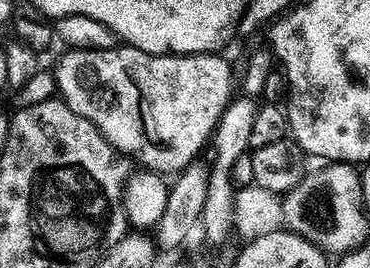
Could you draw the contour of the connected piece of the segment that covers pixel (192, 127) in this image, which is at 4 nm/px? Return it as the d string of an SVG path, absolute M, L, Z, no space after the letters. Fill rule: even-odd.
M117 44L110 50L68 50L61 56L60 63L54 67L56 88L62 101L78 116L86 116L86 120L90 120L90 124L98 128L100 135L111 144L113 150L119 150L121 155L127 156L133 163L140 162L136 164L143 169L155 170L161 176L172 176L201 157L200 149L204 144L206 146L209 143L216 129L216 121L222 116L222 112L233 95L232 70L228 67L227 60L220 57L224 56L216 52L210 54L147 54L138 48L123 44Z

